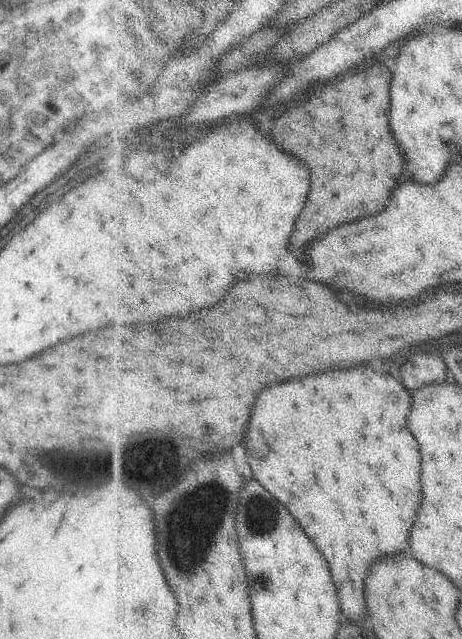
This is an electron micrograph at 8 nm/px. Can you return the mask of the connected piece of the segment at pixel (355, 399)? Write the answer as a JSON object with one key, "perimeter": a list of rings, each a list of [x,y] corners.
{"perimeter":[[[362,366],[362,368],[344,370],[344,372],[342,370],[340,372],[328,372],[328,376],[322,374],[322,376],[298,378],[298,380],[290,380],[286,384],[272,386],[272,388],[264,390],[264,394],[258,400],[258,410],[254,410],[252,430],[248,436],[248,442],[250,442],[248,456],[250,456],[250,464],[254,466],[254,474],[258,480],[264,482],[264,486],[268,486],[272,490],[272,494],[276,494],[280,500],[284,500],[284,504],[296,514],[296,518],[308,530],[310,538],[320,546],[322,554],[330,560],[336,584],[340,584],[340,596],[344,600],[344,608],[352,616],[352,620],[356,620],[356,622],[366,618],[366,612],[368,612],[366,576],[370,572],[370,566],[376,560],[390,556],[390,554],[400,554],[410,546],[410,532],[414,528],[416,516],[420,514],[420,506],[424,500],[424,492],[422,492],[424,490],[424,486],[422,486],[422,450],[420,450],[418,438],[408,428],[408,418],[412,414],[412,408],[414,408],[414,396],[404,386],[404,382],[400,382],[398,378],[384,376],[382,372],[378,372],[370,366]]]}

